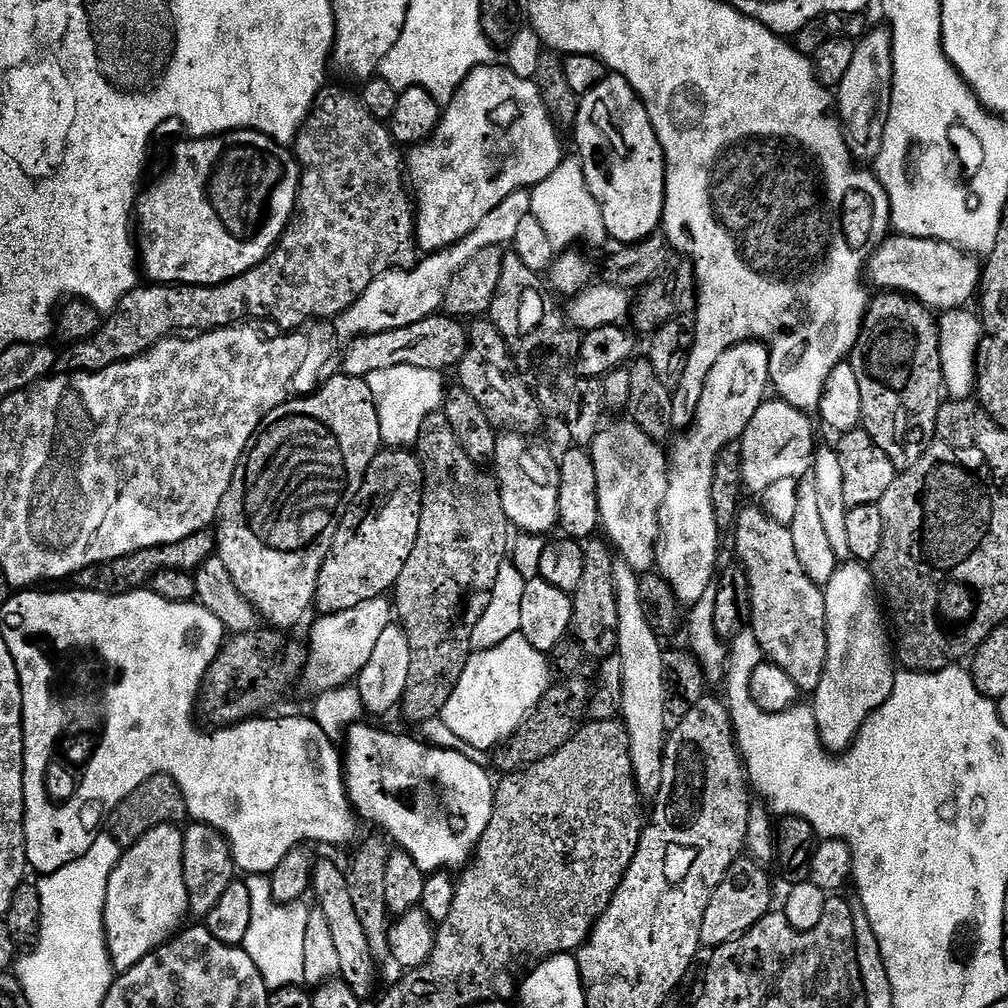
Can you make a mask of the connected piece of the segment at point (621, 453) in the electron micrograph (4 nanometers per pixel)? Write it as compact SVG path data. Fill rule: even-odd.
M616 420L613 424L605 423L601 430L590 444L590 451L592 453L592 461L596 470L596 477L598 478L598 498L600 499L600 524L605 528L607 539L613 545L618 546L621 540L632 540L631 546L626 544L618 548L619 555L631 565L629 566L633 571L640 574L648 574L653 571L652 563L656 560L656 552L658 556L658 541L662 536L662 513L664 512L664 503L666 502L666 494L668 493L668 486L670 483L670 456L664 453L664 448L643 428L640 424L635 424L632 420Z

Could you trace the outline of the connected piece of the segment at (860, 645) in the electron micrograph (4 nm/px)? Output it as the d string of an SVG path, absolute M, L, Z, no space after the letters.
M844 562L837 567L836 572L828 579L823 589L826 602L826 622L828 623L828 660L819 673L820 686L816 690L814 709L816 720L820 724L823 742L836 754L846 752L856 735L874 712L884 707L886 698L897 691L896 677L898 667L892 657L892 644L888 641L888 628L884 625L884 616L880 613L878 585L873 569L864 564Z

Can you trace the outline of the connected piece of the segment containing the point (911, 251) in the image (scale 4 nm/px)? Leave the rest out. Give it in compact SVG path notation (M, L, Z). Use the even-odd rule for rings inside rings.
M889 235L872 255L869 271L880 277L885 289L911 295L933 311L957 311L967 305L965 303L975 291L979 291L982 266L970 256L971 253L950 242L933 237Z

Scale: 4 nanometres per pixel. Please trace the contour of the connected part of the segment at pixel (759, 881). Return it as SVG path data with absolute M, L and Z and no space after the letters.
M738 858L730 866L725 876L710 900L706 910L706 918L702 920L701 945L705 949L715 950L720 945L736 939L746 930L750 930L760 920L768 915L772 904L772 880L768 877L767 867L755 858Z

